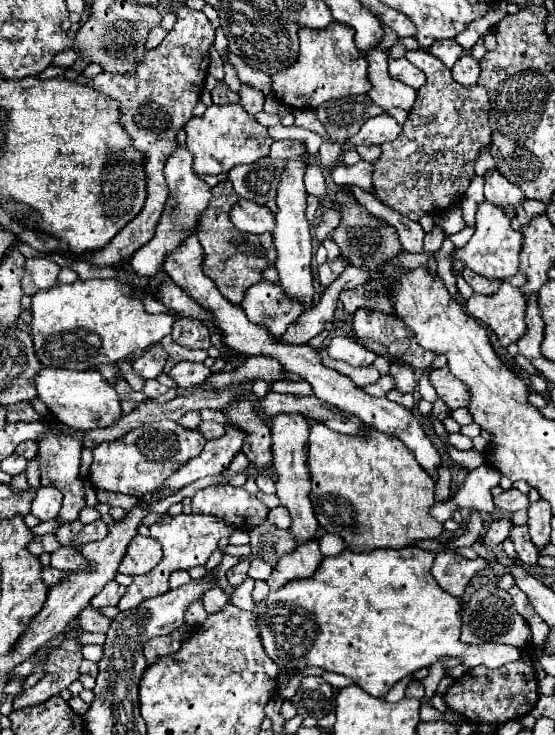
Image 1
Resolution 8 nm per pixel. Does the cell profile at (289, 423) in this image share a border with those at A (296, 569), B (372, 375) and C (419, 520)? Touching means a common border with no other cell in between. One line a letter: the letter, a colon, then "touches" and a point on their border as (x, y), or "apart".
A: touches (306, 540)
B: apart
C: touches (310, 476)

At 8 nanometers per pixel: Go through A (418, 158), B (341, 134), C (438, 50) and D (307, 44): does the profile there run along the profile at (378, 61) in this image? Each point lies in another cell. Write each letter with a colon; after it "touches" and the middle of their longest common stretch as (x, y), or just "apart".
A: touches (414, 101)
B: touches (375, 103)
C: apart
D: touches (367, 72)

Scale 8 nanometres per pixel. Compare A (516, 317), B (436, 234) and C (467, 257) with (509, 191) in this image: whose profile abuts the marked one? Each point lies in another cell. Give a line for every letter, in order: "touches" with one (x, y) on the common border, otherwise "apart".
A: apart
B: apart
C: touches (493, 204)

